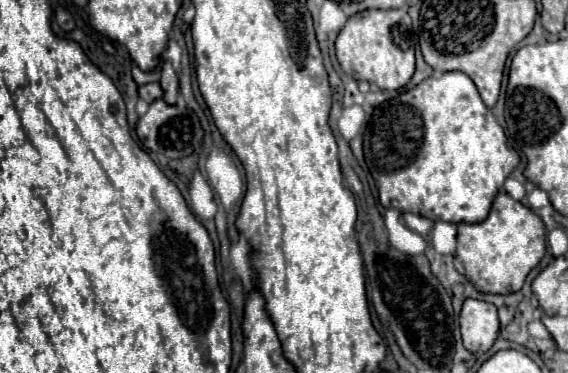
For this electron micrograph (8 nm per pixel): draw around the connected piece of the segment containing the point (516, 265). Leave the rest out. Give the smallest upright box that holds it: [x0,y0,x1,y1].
[456,191,546,295]

